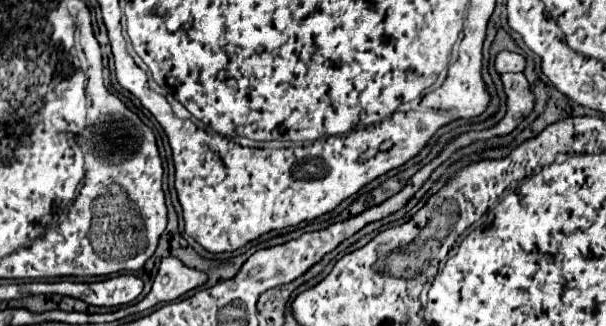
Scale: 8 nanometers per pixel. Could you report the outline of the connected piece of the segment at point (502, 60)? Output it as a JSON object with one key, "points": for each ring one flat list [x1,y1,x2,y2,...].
{"points":[[500,52,496,56,496,62,494,62,494,68,498,74,504,74,504,72,522,72,526,66,524,58,516,52]]}

